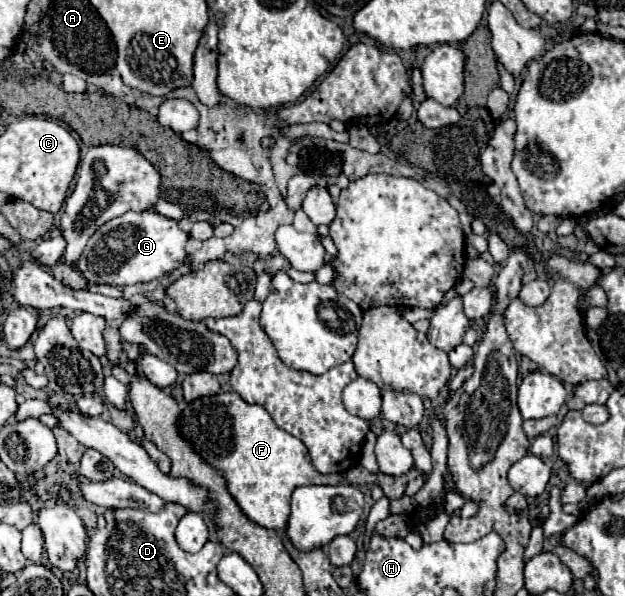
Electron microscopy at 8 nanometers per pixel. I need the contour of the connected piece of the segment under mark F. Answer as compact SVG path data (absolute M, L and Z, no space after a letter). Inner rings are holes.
M234 391L186 403L180 433L192 439L198 453L226 477L228 491L240 509L266 529L284 531L288 527L290 497L296 487L338 485L342 481L340 473L320 475L300 439L280 429L264 407L244 403Z

